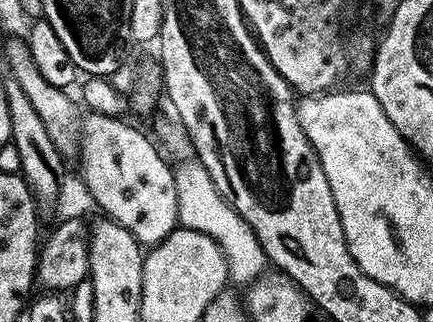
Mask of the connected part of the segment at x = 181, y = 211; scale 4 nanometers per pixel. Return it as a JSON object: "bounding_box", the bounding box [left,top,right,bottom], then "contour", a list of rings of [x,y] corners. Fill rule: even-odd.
{"bounding_box":[173,162,267,282],"contour":[[[199,162],[176,165],[173,173],[177,191],[177,218],[180,227],[190,228],[207,234],[221,247],[221,252],[229,262],[229,275],[235,281],[252,282],[262,275],[267,268],[267,259],[257,235],[247,226],[247,222],[219,194],[211,182],[207,170]]]}

